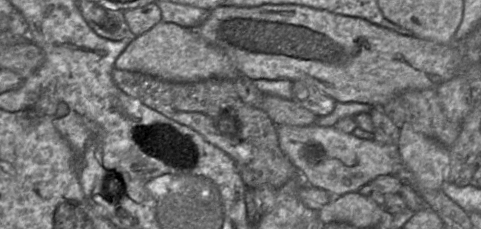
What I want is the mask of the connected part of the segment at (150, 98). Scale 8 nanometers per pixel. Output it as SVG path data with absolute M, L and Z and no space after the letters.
M120 69L113 70L112 79L127 95L192 128L207 142L229 155L247 188L270 186L278 189L298 175L298 170L279 147L276 125L263 110L250 106L240 99L233 81L213 78L179 83Z

